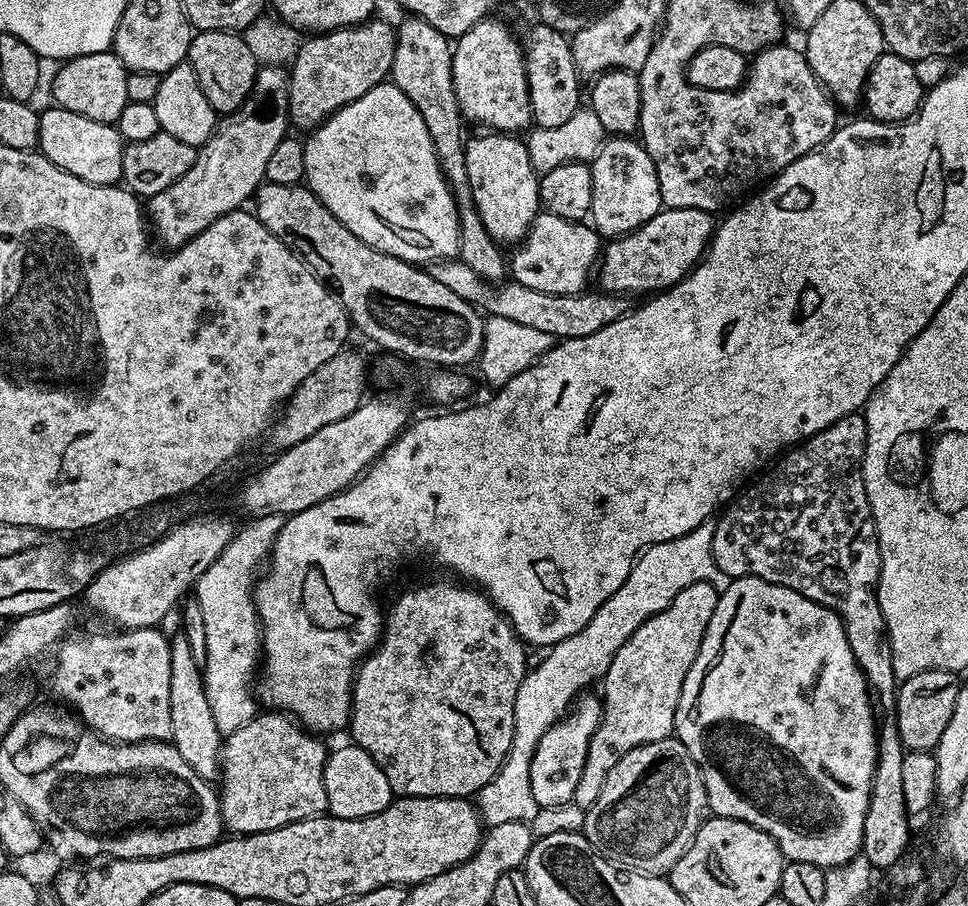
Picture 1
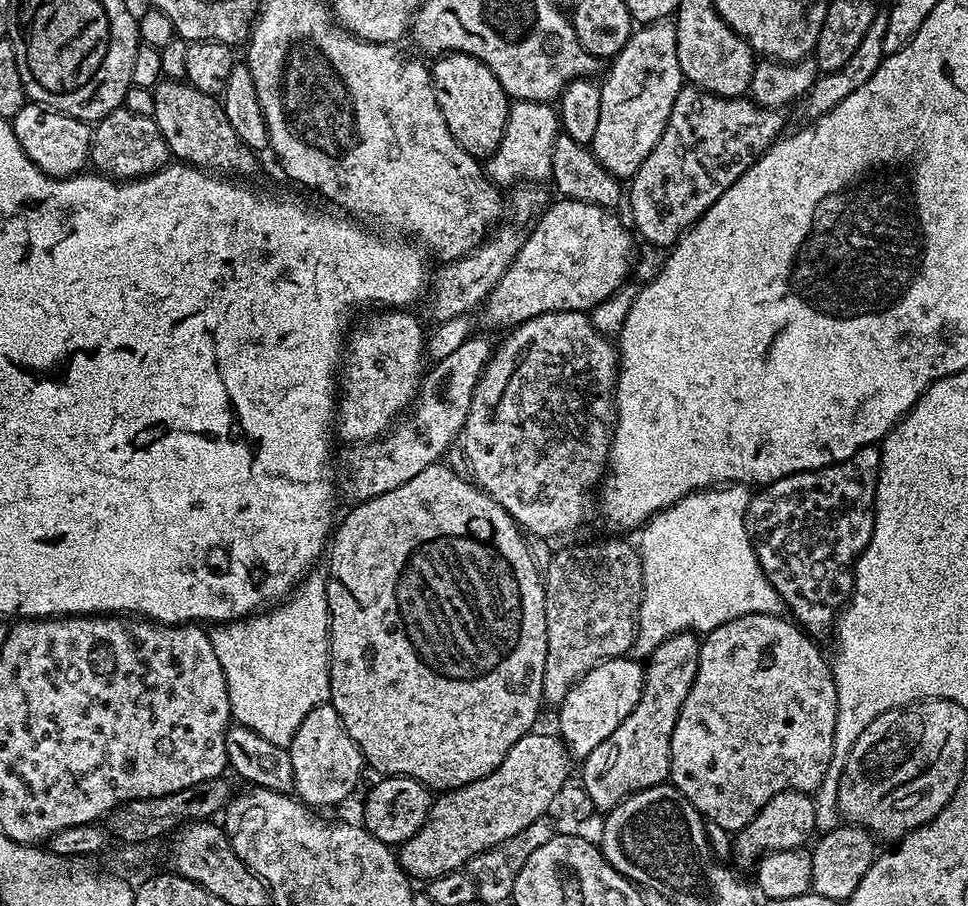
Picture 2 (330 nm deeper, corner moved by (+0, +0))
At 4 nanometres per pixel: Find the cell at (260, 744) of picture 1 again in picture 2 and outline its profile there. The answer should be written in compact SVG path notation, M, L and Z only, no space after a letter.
M331 702L319 704L298 726L292 743L288 745L291 765L293 766L293 786L300 803L307 804L313 810L324 810L331 804L340 804L356 788L360 780L360 771L365 771L364 755L358 750L354 738L346 734L346 726L342 726L342 718L338 718L338 710L334 710Z

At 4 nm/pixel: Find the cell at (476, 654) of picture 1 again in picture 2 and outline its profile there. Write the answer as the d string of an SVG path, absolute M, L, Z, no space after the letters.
M437 462L426 466L426 470L422 470L422 474L417 474L414 478L410 478L410 482L406 482L402 486L398 486L398 490L390 490L386 494L378 494L374 498L365 500L355 505L356 509L345 518L339 521L338 527L335 529L334 535L330 540L330 555L327 557L328 568L326 567L326 575L328 578L328 673L330 674L330 694L329 701L334 706L334 710L338 710L338 718L342 718L342 726L346 726L346 734L350 734L350 738L354 738L354 742L358 746L358 750L364 755L365 765L369 769L380 772L384 776L409 776L418 781L419 784L425 784L429 790L451 790L453 788L461 788L475 780L486 778L486 774L490 774L500 765L506 758L506 754L510 754L510 746L514 746L514 742L518 742L518 738L527 736L533 731L536 715L542 709L542 674L546 670L546 654L548 653L548 639L546 638L546 602L544 601L544 581L542 579L541 569L536 569L536 560L532 557L532 552L528 549L525 533L519 524L512 519L512 516L494 499L489 496L483 488L477 486L471 479L459 476L452 468L447 468L447 463Z

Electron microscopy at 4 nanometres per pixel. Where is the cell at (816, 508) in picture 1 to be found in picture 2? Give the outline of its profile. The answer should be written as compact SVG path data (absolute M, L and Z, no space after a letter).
M869 446L859 448L850 458L846 458L841 464L827 464L824 468L815 468L809 472L795 472L786 478L776 480L773 484L765 484L759 489L760 492L751 497L748 501L748 511L746 513L746 523L748 525L748 535L752 537L752 545L756 551L758 562L774 590L780 595L781 602L784 603L785 609L790 613L791 619L799 627L803 628L809 636L820 638L823 632L831 633L838 619L838 613L844 605L852 599L852 589L856 587L856 577L854 569L856 560L864 552L864 547L870 542L874 522L876 521L876 483L880 477L880 448Z

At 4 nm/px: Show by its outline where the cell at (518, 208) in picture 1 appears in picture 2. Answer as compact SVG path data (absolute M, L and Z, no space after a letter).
M450 52L439 57L430 71L434 98L458 146L477 158L492 156L494 150L498 150L498 142L502 142L510 103L510 97L498 78L494 78L494 74L478 58L467 56L464 52Z

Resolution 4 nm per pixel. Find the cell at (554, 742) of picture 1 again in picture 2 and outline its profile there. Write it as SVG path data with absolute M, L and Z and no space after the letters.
M627 655L615 660L604 660L590 670L568 691L566 698L558 705L560 729L558 735L573 757L583 758L591 754L594 746L602 746L618 726L627 718L644 689L645 665Z

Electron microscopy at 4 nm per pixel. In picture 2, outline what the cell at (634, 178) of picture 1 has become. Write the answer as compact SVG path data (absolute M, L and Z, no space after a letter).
M657 22L637 27L620 53L611 57L610 64L612 69L600 84L602 114L590 147L611 176L631 178L642 162L646 162L650 150L658 146L670 110L674 110L674 98L678 98L685 83L678 66L675 23Z

